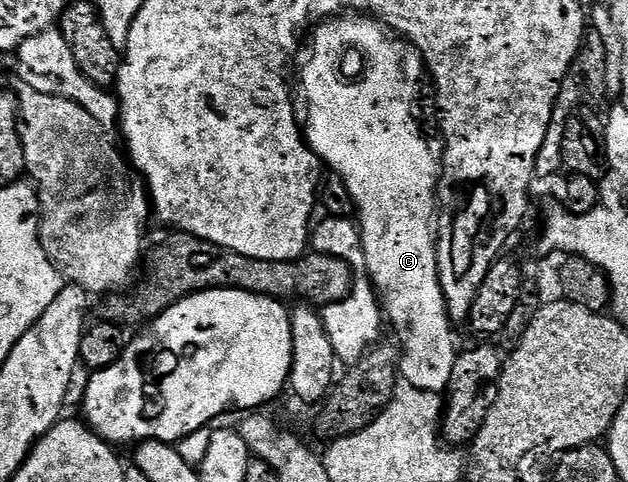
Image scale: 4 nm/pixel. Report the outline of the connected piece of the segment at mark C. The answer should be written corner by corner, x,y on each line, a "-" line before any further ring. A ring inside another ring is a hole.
335,17
319,22
315,27
318,28
314,31
314,52
311,53
310,60
307,61
306,68
302,71
302,91
306,94
306,119
304,115
306,144
318,154
318,158
333,174
342,178
350,194
350,199
354,202
358,230
362,232
362,252
366,262
365,274
369,275
371,284
380,300
382,313
389,330
391,327
398,334
396,343
400,348
398,369
401,378
405,382
416,385
416,389
445,392
450,385
456,350
454,351
454,335
450,332
452,320
446,311
446,298
442,292
442,282
438,276
438,240
436,238
436,215
434,219
434,195
436,199
440,191
440,159
436,151
434,155
429,141
422,136
421,125
414,120
414,83
410,80
410,74
413,73
414,66
419,66
420,56
405,39
395,37
373,17
-
350,50
359,51
363,61
366,62
366,68
362,71
362,79
356,80
355,83
345,83
342,80
342,58
345,57
346,51

